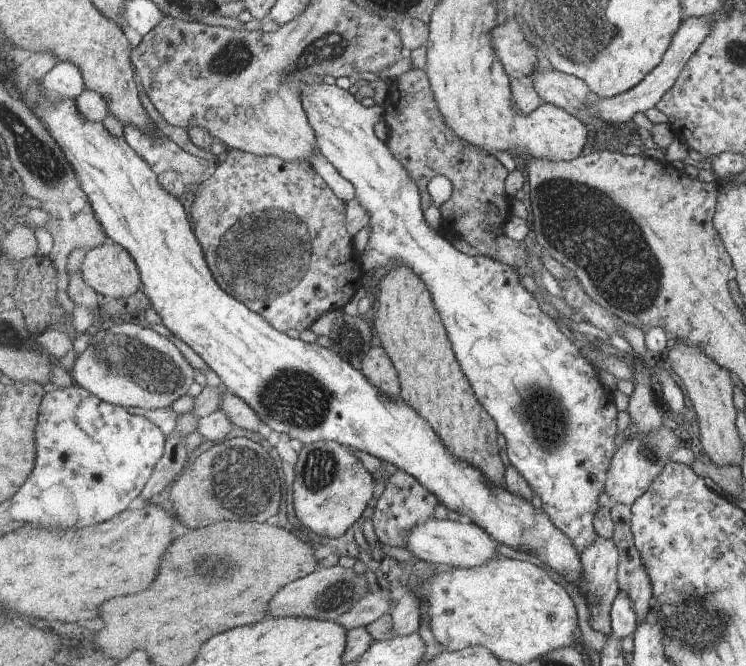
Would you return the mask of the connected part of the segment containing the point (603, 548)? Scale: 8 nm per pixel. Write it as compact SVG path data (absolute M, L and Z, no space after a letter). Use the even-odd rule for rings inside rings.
M598 536L593 546L587 548L582 554L582 572L581 588L587 592L587 606L590 611L589 625L596 632L601 632L607 637L613 632L612 630L612 608L621 591L621 584L618 576L619 565L621 564L621 554L619 548L611 538Z

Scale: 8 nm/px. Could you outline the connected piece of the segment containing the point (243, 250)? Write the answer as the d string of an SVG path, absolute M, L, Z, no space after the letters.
M231 149L227 152L225 159L217 163L212 173L197 181L193 190L194 200L190 218L195 226L195 234L206 253L207 262L209 262L214 276L218 279L218 283L231 296L244 301L251 310L264 316L271 323L271 326L283 333L287 332L287 330L303 332L303 330L310 329L325 313L343 308L353 298L355 292L359 288L363 288L365 274L364 265L362 264L363 260L356 252L353 242L354 236L347 232L347 222L345 220L346 204L333 194L333 190L313 170L309 162L287 162L287 160L275 155L259 156L255 153Z

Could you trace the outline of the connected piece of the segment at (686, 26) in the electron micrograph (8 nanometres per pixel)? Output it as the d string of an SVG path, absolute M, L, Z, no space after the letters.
M712 14L702 17L689 17L683 21L679 32L675 34L675 38L671 42L669 50L667 50L667 54L663 57L663 62L641 84L629 90L628 93L613 97L612 99L602 98L597 104L591 104L589 106L589 114L593 118L603 118L603 120L617 125L618 123L634 120L634 116L637 113L650 113L651 109L656 109L662 98L673 88L678 76L683 72L683 68L693 58L693 54L699 50L699 46L711 34L711 22L716 20L716 16L716 14Z

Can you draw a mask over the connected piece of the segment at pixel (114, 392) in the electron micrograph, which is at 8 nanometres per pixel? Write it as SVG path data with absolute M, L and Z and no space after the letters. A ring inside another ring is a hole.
M133 318L116 320L105 329L99 329L92 337L92 342L76 360L72 371L78 385L115 405L131 408L139 406L145 410L172 408L179 398L185 395L193 380L191 364L183 358L181 350L169 338L155 330L140 326Z

